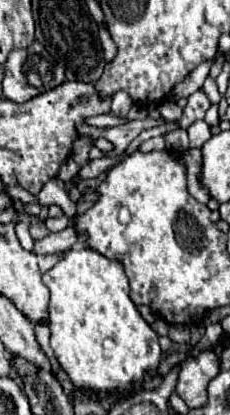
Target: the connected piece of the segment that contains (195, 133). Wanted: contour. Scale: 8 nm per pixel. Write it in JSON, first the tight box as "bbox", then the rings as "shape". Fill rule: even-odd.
{"bbox":[187,121,211,149],"shape":[[[195,121],[189,129],[187,129],[189,137],[189,147],[201,149],[201,145],[205,145],[205,141],[209,141],[211,131],[209,125],[205,121]]]}

